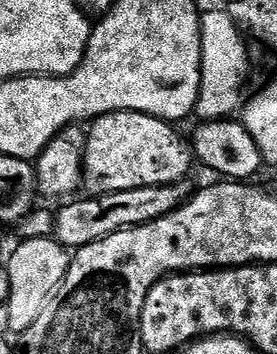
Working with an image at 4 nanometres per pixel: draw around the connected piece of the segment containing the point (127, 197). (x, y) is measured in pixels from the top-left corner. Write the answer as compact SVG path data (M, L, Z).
M186 178L178 180L177 183L167 183L157 187L126 189L109 195L83 197L84 199L73 198L63 204L65 207L61 211L55 212L54 238L66 248L79 249L102 237L110 237L110 233L125 231L128 227L141 227L150 221L166 217L171 211L178 209L192 198L194 194L192 182L191 178Z

